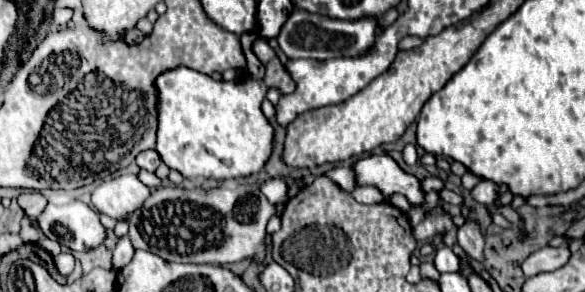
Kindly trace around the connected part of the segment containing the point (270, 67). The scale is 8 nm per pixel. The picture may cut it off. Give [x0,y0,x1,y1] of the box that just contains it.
[263,56,297,94]

